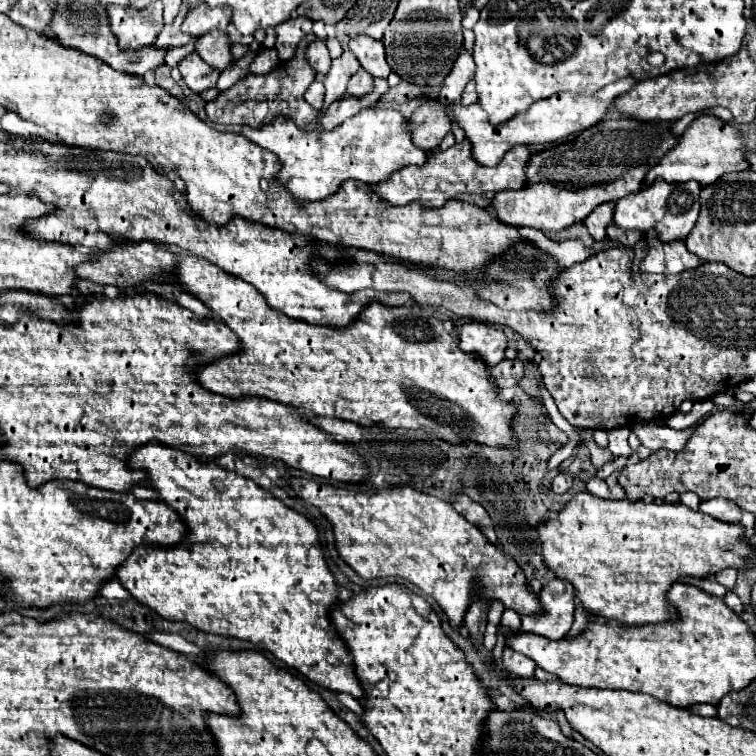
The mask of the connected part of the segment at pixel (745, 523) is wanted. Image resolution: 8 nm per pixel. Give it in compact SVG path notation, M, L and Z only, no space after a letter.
M704 499L704 501L700 501L700 511L704 511L704 513L725 523L740 523L744 527L746 539L750 535L754 535L754 517L750 513L744 513L742 509L736 509L736 505L732 505L732 501Z

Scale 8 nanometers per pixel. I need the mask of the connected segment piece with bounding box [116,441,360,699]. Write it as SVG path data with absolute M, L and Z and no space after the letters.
M154 441L136 447L126 463L130 469L146 471L148 487L158 493L162 503L180 515L186 525L186 537L170 547L136 547L116 569L116 577L124 589L128 589L138 603L150 607L168 621L188 621L196 629L208 633L246 639L274 653L276 659L300 671L312 683L360 699L360 685L356 685L356 677L352 677L348 649L340 645L340 637L336 637L328 625L328 609L338 601L338 595L336 581L320 551L316 527L254 481L222 469L214 461L200 461L164 443Z

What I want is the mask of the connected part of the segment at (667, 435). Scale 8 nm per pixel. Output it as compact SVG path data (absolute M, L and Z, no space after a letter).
M640 421L630 429L644 447L658 451L658 449L684 449L684 441L688 441L690 429L684 431L674 431L670 427L660 427L654 421Z

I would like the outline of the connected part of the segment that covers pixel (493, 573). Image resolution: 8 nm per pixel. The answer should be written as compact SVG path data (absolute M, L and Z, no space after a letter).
M282 461L260 463L272 465L302 501L318 507L332 525L338 555L360 577L396 575L408 579L440 605L454 629L460 629L468 609L472 577L480 577L484 597L500 599L506 609L514 609L520 615L540 611L538 595L526 589L526 577L516 561L500 553L480 529L456 513L450 503L410 485L390 485L376 493L362 493L348 487L310 483L308 479L292 477Z

